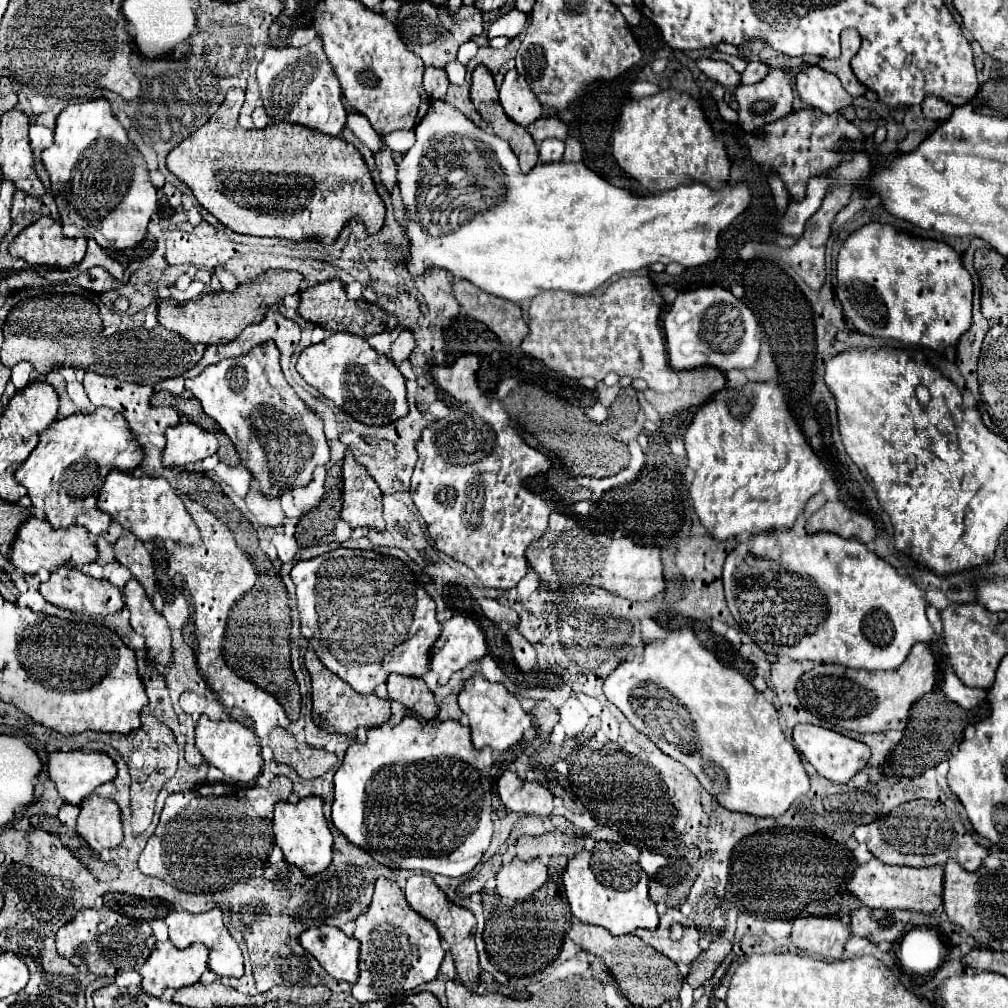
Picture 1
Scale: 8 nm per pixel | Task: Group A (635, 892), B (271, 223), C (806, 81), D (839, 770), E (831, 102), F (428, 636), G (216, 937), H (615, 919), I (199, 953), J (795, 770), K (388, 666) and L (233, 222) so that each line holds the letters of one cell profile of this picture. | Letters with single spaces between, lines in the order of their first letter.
A H
B L
C E
D
F K
G
I
J

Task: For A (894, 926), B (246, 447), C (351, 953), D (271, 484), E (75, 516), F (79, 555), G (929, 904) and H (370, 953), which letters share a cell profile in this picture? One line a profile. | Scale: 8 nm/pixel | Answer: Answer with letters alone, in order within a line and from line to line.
A
B D
C
E
F
G
H

